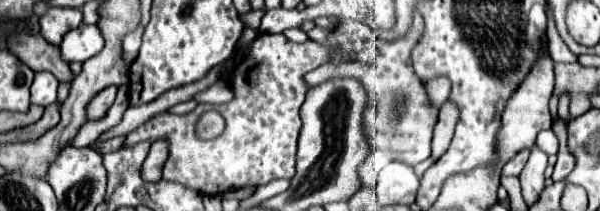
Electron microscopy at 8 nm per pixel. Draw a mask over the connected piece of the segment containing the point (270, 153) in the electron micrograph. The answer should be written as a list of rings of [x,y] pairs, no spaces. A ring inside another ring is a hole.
[[[260,33],[250,43],[244,61],[232,73],[234,99],[230,103],[200,103],[186,115],[172,115],[168,111],[154,115],[150,121],[128,133],[124,145],[166,139],[170,143],[170,155],[164,163],[162,179],[186,185],[202,195],[220,195],[240,187],[260,187],[280,177],[292,179],[296,173],[296,147],[302,127],[300,107],[306,95],[304,73],[326,63],[328,51],[330,49],[310,39],[296,45],[286,41],[284,35]],[[208,109],[218,111],[226,119],[226,129],[212,141],[200,141],[194,133],[194,125]]]

